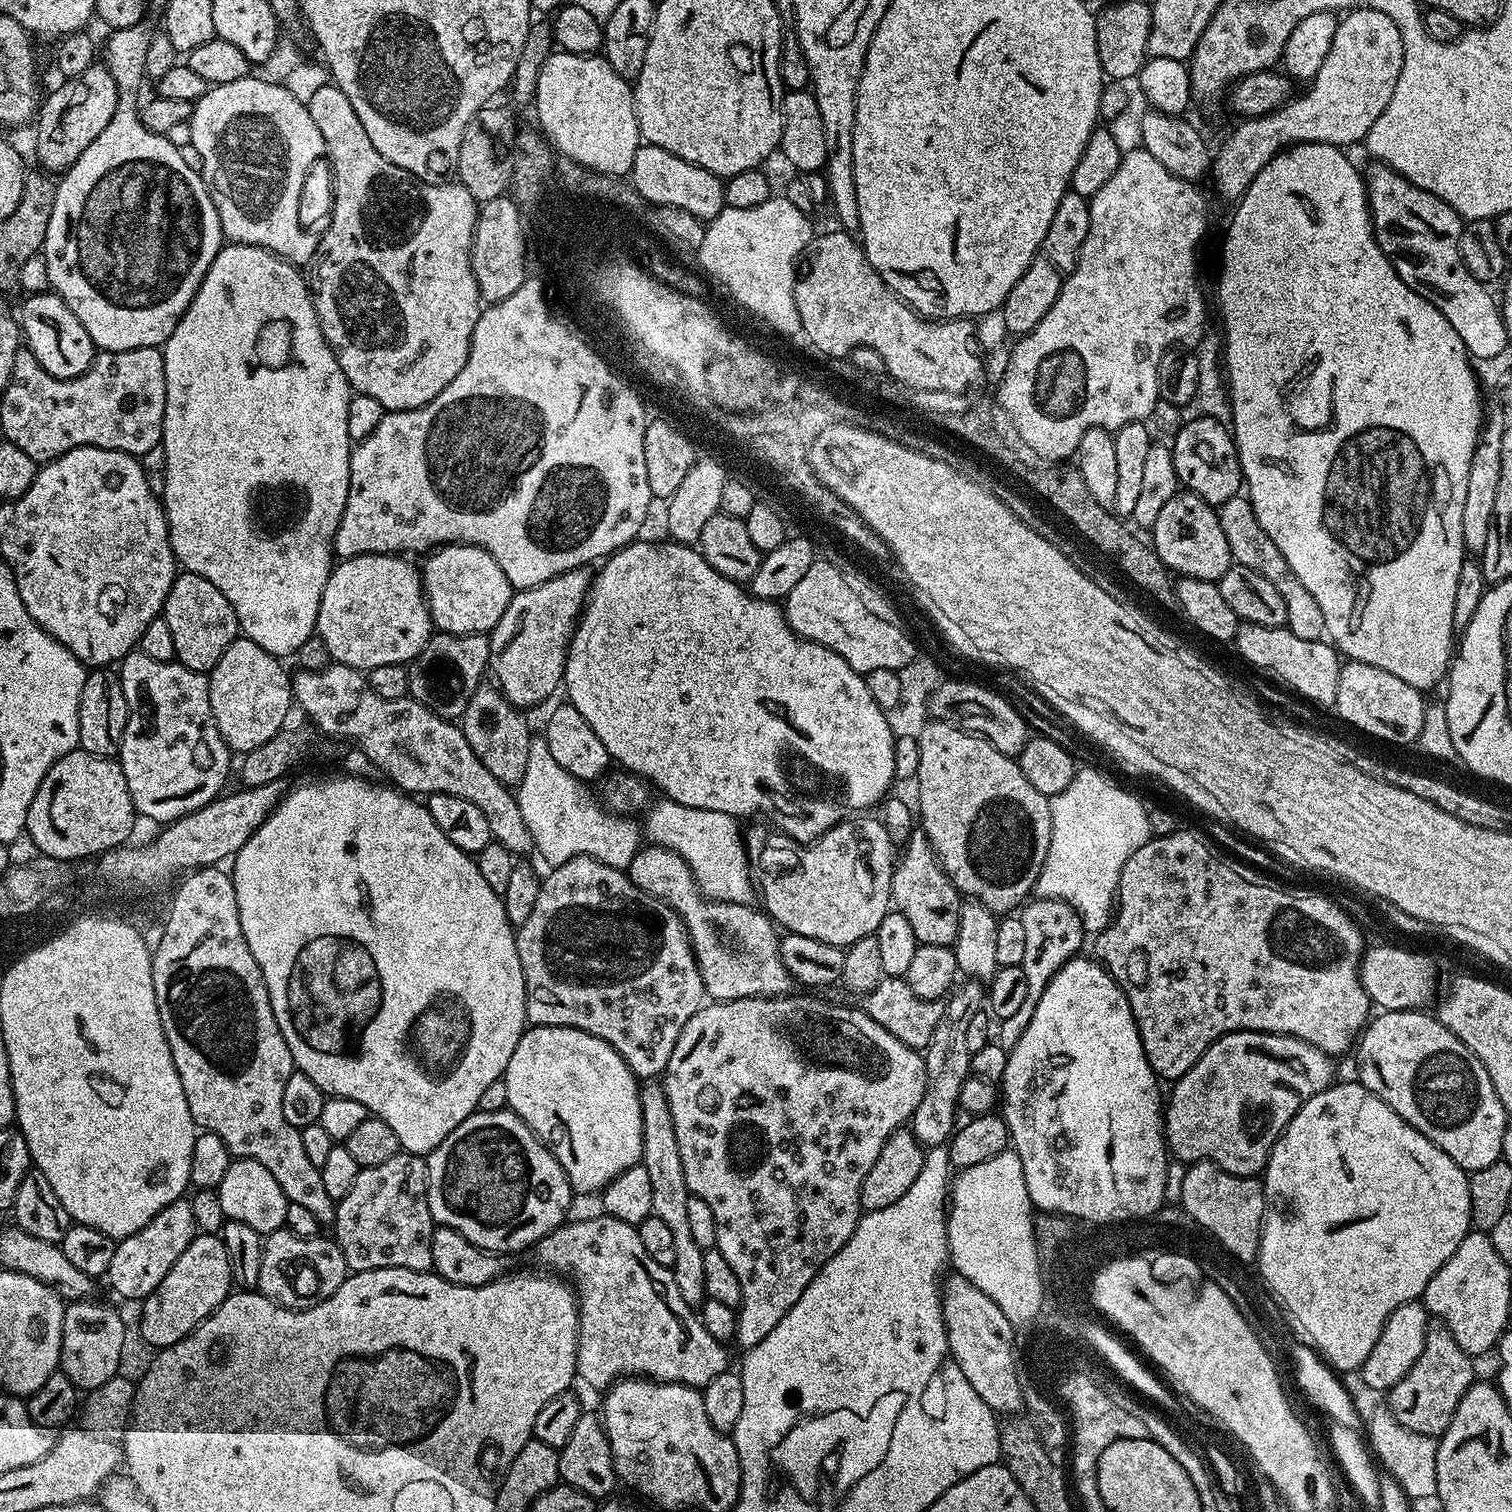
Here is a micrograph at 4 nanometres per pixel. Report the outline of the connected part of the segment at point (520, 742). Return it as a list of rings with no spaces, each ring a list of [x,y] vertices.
[[[481,683],[478,690],[474,690],[474,698],[470,698],[470,706],[466,706],[462,717],[462,727],[464,729],[464,737],[466,742],[470,742],[470,750],[474,750],[474,754],[478,754],[478,758],[482,762],[482,766],[486,766],[486,770],[490,770],[490,774],[494,774],[494,778],[498,778],[501,782],[509,786],[516,786],[523,774],[526,773],[526,762],[529,761],[530,738],[533,729],[528,728],[528,720],[523,711],[515,708],[514,705],[500,693],[500,689],[491,683]]]

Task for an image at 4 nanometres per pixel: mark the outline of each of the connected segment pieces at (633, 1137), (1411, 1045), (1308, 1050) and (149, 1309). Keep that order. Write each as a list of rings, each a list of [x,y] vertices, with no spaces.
[[[532,1026],[514,1046],[502,1077],[506,1082],[508,1108],[550,1149],[566,1170],[573,1193],[599,1193],[615,1176],[640,1163],[642,1154],[641,1085],[630,1066],[602,1038],[577,1028]]]
[[[1407,1010],[1381,1011],[1376,1014],[1378,1016],[1373,1015],[1358,1040],[1358,1080],[1407,1124],[1414,1126],[1414,1130],[1430,1138],[1430,1142],[1441,1148],[1456,1165],[1471,1174],[1501,1159],[1502,1134],[1510,1127],[1510,1114],[1502,1106],[1494,1082],[1490,1082],[1490,1074],[1486,1074],[1486,1066],[1482,1066],[1475,1054],[1454,1033],[1446,1030],[1435,1015],[1428,1013],[1427,1016],[1426,1013],[1424,1010]]]
[[[1228,1032],[1222,1038],[1218,1038],[1206,1050],[1206,1054],[1202,1054],[1202,1058],[1198,1058],[1198,1062],[1194,1062],[1194,1066],[1190,1066],[1190,1070],[1186,1070],[1186,1074],[1182,1074],[1182,1078],[1175,1081],[1171,1085],[1172,1093],[1167,1093],[1166,1107],[1163,1109],[1164,1114],[1164,1139],[1168,1146],[1168,1151],[1177,1161],[1183,1162],[1185,1165],[1191,1166],[1201,1162],[1215,1164],[1216,1167],[1224,1172],[1229,1172],[1235,1176],[1255,1177],[1257,1174],[1263,1173],[1264,1167],[1268,1165],[1268,1156],[1272,1152],[1272,1147],[1276,1145],[1276,1139],[1284,1132],[1284,1127],[1291,1122],[1294,1114],[1298,1114],[1298,1110],[1305,1102],[1314,1094],[1318,1094],[1322,1090],[1331,1088],[1334,1083],[1336,1068],[1333,1057],[1327,1056],[1322,1050],[1318,1050],[1314,1046],[1310,1046],[1306,1042],[1302,1042],[1293,1036],[1279,1036],[1278,1034],[1270,1034],[1269,1032]]]
[[[197,1234],[182,1250],[170,1274],[142,1301],[140,1336],[152,1350],[174,1346],[194,1331],[233,1291],[230,1258],[226,1258],[224,1241],[216,1234]]]

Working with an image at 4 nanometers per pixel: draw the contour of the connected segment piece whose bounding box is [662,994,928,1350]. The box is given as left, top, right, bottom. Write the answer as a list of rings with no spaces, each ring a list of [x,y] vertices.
[[[796,995],[755,996],[705,1003],[694,1018],[686,1022],[682,1034],[678,1034],[674,1054],[670,1054],[670,1062],[662,1073],[666,1102],[670,1102],[670,1114],[674,1118],[674,1135],[678,1138],[678,1154],[682,1154],[682,1174],[686,1174],[689,1186],[700,1184],[698,1194],[706,1206],[717,1209],[721,1217],[732,1216],[732,1240],[744,1244],[744,1268],[740,1272],[742,1298],[734,1337],[735,1343],[740,1343],[744,1350],[758,1346],[758,1342],[762,1342],[762,1338],[786,1318],[790,1306],[802,1298],[802,1290],[810,1286],[814,1274],[818,1274],[824,1263],[846,1246],[862,1215],[860,1187],[866,1174],[870,1174],[870,1166],[874,1166],[878,1154],[882,1154],[882,1146],[886,1146],[890,1134],[911,1121],[928,1085],[923,1055],[906,1046],[906,1042],[898,1042],[890,1030],[878,1026],[867,1012],[859,1007],[843,1008],[840,1004],[815,1000],[812,996]]]

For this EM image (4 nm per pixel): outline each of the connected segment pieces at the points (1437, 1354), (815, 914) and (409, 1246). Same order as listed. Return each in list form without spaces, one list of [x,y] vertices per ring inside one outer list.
[[[1429,1319],[1426,1346],[1422,1346],[1418,1362],[1410,1366],[1410,1374],[1388,1389],[1387,1411],[1402,1426],[1406,1426],[1406,1430],[1439,1438],[1446,1426],[1450,1426],[1458,1402],[1462,1402],[1466,1390],[1477,1379],[1476,1368],[1472,1364],[1475,1364],[1473,1357],[1468,1356],[1466,1350],[1458,1346],[1458,1342],[1454,1342],[1454,1334],[1450,1334],[1446,1325],[1441,1320]]]
[[[875,815],[841,819],[810,844],[799,844],[784,832],[763,827],[747,829],[744,847],[763,911],[785,933],[849,946],[878,930],[892,904],[894,845]]]
[[[402,1150],[378,1166],[361,1168],[350,1194],[336,1205],[334,1239],[352,1272],[383,1268],[426,1272],[432,1267],[433,1227],[428,1205],[428,1161]]]

